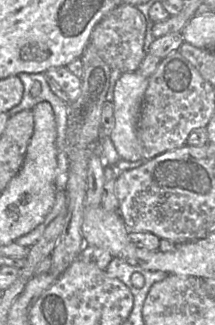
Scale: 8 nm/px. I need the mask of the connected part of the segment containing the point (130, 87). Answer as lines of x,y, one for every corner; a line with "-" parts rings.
138,72
123,73
114,88
114,127
109,134
120,159
135,162
141,159
136,136
148,78

